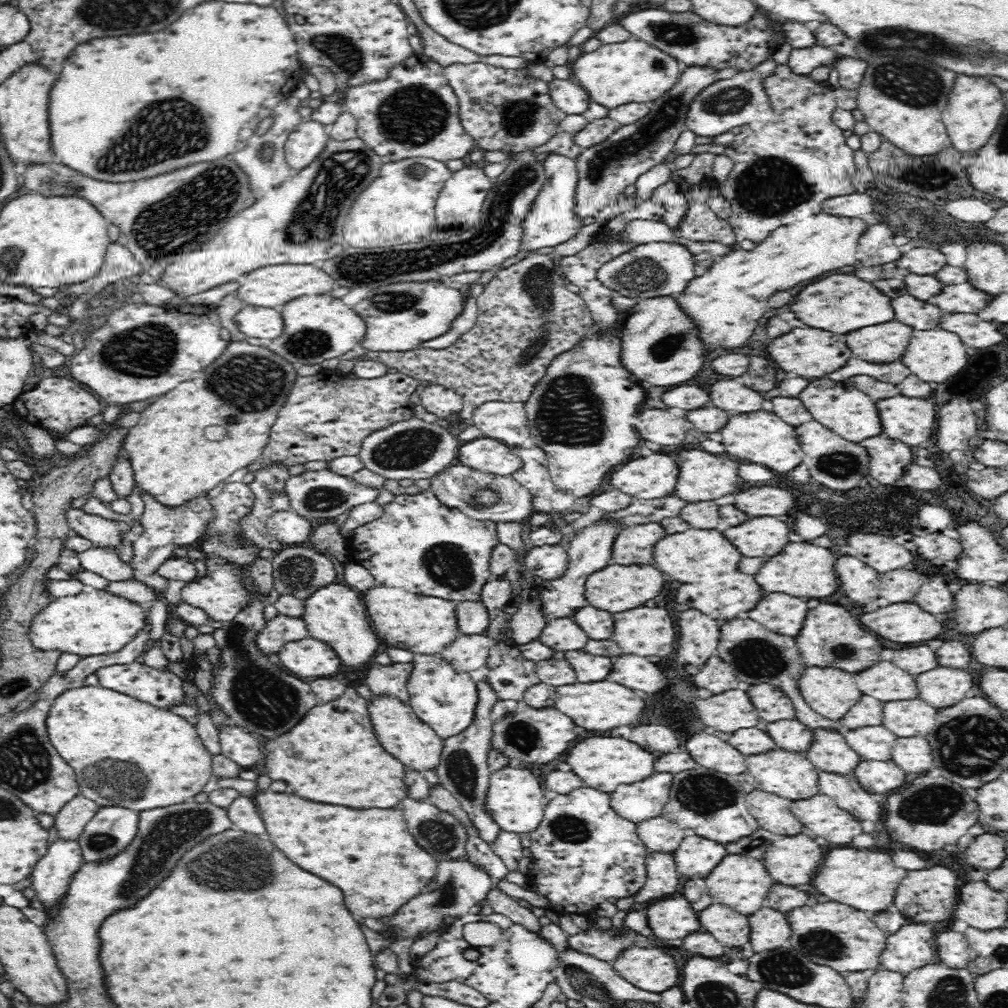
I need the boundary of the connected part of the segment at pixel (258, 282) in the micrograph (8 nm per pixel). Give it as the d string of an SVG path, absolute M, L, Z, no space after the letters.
M286 263L275 264L257 268L252 272L246 273L244 282L236 293L238 298L251 306L264 306L265 308L281 308L293 298L302 295L329 293L336 287L335 280L321 268L312 265L287 265Z

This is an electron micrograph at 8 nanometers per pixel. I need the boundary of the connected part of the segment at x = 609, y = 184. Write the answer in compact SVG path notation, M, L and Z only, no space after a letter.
M712 69L686 70L676 86L666 92L660 100L654 102L650 112L644 118L627 125L621 125L608 138L598 144L586 147L575 156L578 170L578 182L575 188L573 213L576 218L590 218L615 204L616 196L626 186L636 183L638 176L658 166L672 150L676 139L687 129L685 118L688 106L694 96L717 78L718 71Z

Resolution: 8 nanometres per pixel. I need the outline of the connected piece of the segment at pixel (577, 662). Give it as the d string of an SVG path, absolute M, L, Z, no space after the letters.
M583 650L565 652L564 659L576 670L578 683L606 680L612 670L612 660L606 656L592 656Z

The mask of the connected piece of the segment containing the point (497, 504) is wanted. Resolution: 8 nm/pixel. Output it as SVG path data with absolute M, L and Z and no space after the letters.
M456 463L430 479L429 491L444 506L461 510L465 516L478 520L522 523L536 512L533 509L532 493L511 475L498 476L474 470Z

